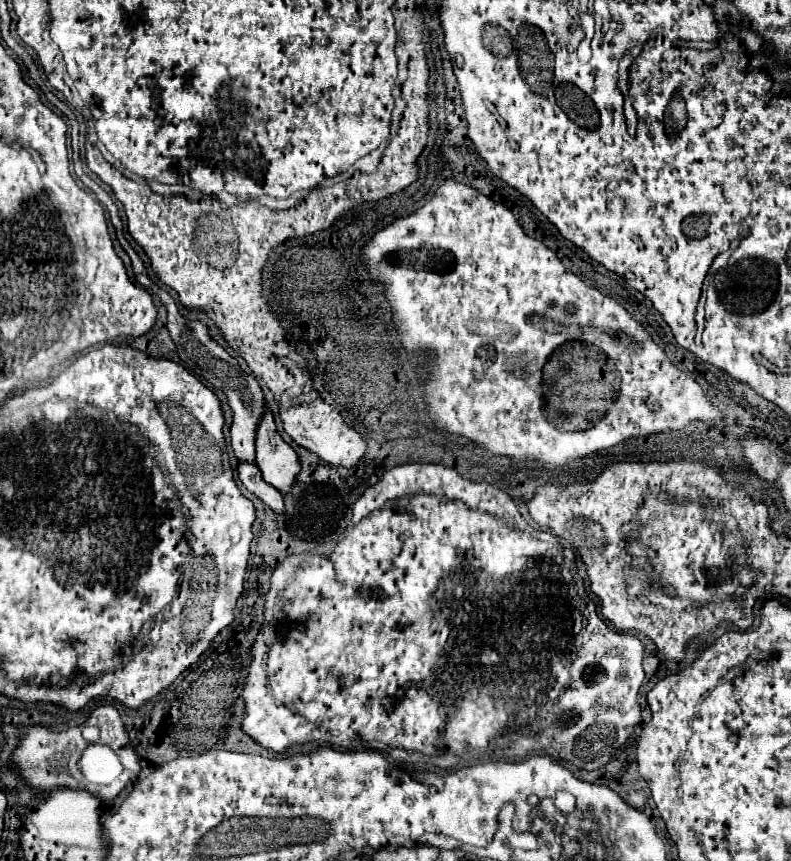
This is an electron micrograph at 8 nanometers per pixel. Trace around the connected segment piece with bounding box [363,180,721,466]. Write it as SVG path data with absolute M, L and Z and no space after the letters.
M455 180L445 182L421 210L417 210L407 218L399 218L391 226L377 232L363 248L363 256L367 260L369 274L375 280L381 280L385 286L385 294L395 310L393 318L399 326L403 346L413 350L433 348L437 352L437 360L435 360L437 366L431 370L431 376L425 382L425 394L423 394L429 404L429 416L437 424L441 424L447 432L465 436L481 444L491 454L509 456L515 460L549 462L549 464L561 466L565 462L579 460L585 454L595 454L599 450L611 448L635 436L649 436L667 428L679 430L691 420L705 420L705 422L711 422L713 426L721 426L719 408L711 404L703 394L701 386L687 376L687 374L691 376L691 372L681 372L679 368L675 368L665 356L665 352L651 340L645 328L639 322L635 322L633 316L621 304L601 294L597 288L585 286L581 278L577 278L575 274L563 268L561 260L555 256L553 250L549 250L543 242L523 232L523 228L517 224L509 208L505 208L501 202L495 202L483 196L481 192L469 186L463 186Z

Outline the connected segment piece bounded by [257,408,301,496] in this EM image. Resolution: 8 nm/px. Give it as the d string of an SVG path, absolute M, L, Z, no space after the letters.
M267 408L257 430L257 466L263 480L277 488L283 496L291 490L301 470L295 450L277 434L273 414Z

